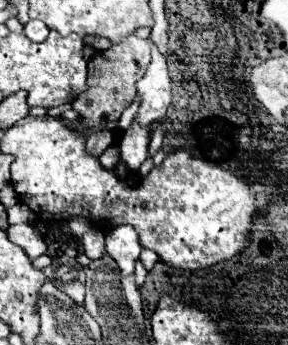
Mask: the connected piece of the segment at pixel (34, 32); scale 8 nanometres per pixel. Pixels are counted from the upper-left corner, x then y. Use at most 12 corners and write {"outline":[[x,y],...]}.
{"outline":[[29,20],[25,36],[31,42],[43,42],[49,34],[45,22]]}

